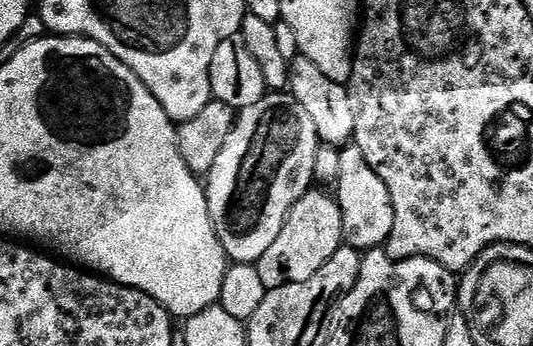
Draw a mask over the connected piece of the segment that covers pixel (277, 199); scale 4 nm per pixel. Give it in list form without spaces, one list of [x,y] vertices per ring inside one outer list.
[[[268,93],[264,95],[261,101],[257,101],[257,105],[244,107],[236,114],[235,124],[231,127],[229,137],[225,137],[225,145],[221,145],[221,153],[217,153],[217,161],[213,161],[213,169],[207,172],[205,176],[209,217],[213,221],[213,229],[217,233],[217,237],[221,241],[221,245],[225,249],[227,258],[231,263],[258,264],[260,257],[265,253],[265,249],[269,249],[269,245],[273,245],[273,241],[277,241],[277,233],[281,233],[281,225],[285,225],[287,214],[291,212],[291,206],[303,194],[312,190],[313,180],[315,179],[313,161],[317,161],[317,149],[319,146],[321,144],[317,137],[317,129],[313,125],[313,121],[309,121],[309,113],[305,113],[305,109],[301,109],[299,102],[291,98],[290,94]]]

